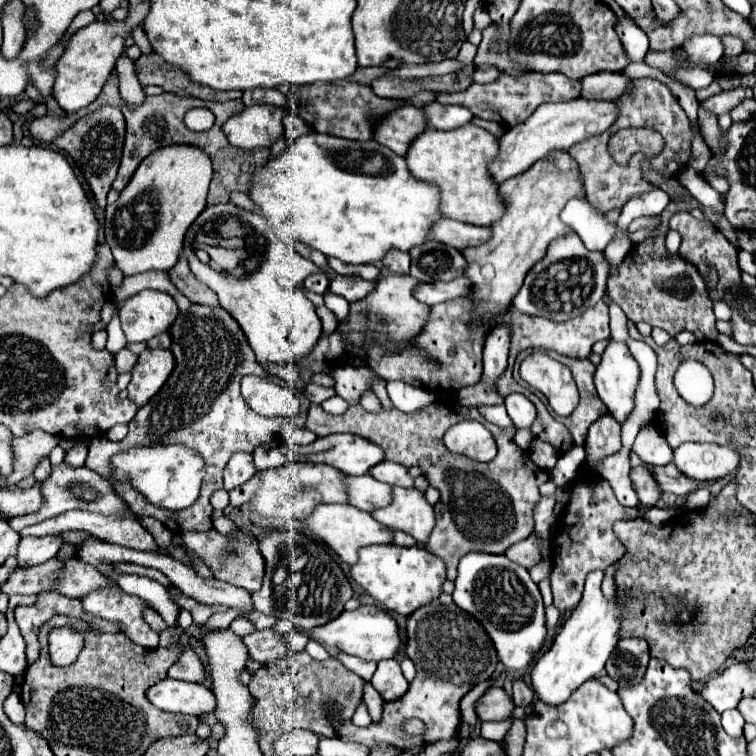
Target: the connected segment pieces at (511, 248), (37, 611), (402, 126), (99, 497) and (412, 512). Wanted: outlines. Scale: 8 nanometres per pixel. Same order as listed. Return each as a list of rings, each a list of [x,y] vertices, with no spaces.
[[[554,151],[538,159],[528,171],[506,179],[500,185],[500,193],[506,201],[506,213],[492,225],[492,239],[480,247],[462,251],[468,261],[466,277],[476,289],[470,297],[476,299],[482,321],[488,321],[488,315],[492,317],[512,303],[526,273],[544,257],[550,241],[574,233],[560,221],[560,211],[570,197],[586,197],[580,167],[568,151]]]
[[[44,591],[38,595],[38,601],[30,607],[16,607],[14,611],[16,615],[16,623],[26,639],[26,657],[28,657],[28,667],[32,663],[36,663],[38,655],[40,655],[40,643],[38,643],[38,631],[40,627],[52,619],[54,615],[68,615],[68,617],[78,617],[88,622],[96,631],[108,631],[108,633],[116,633],[118,625],[104,621],[100,617],[88,615],[82,609],[82,603],[78,599],[64,599],[62,595],[58,595],[56,591]]]
[[[412,105],[398,107],[392,111],[374,133],[374,139],[378,143],[384,143],[388,149],[392,149],[398,155],[406,155],[410,143],[414,137],[418,137],[426,129],[424,111]]]
[[[62,461],[60,465],[52,467],[52,475],[40,483],[40,491],[44,497],[42,509],[32,515],[26,515],[26,517],[10,519],[12,529],[20,531],[32,523],[40,523],[44,519],[56,517],[68,509],[84,509],[84,511],[94,511],[94,513],[102,513],[102,515],[116,515],[116,517],[126,515],[126,511],[122,511],[122,499],[110,491],[108,481],[104,477],[100,477],[96,471],[90,471],[88,467],[72,467],[66,461]]]
[[[394,487],[392,505],[376,509],[372,517],[394,531],[404,531],[412,535],[418,543],[426,543],[432,527],[436,525],[434,507],[426,501],[424,493],[414,487]]]

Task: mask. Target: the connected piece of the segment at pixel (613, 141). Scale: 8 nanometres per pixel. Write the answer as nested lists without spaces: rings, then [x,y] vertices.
[[[630,127],[620,129],[616,135],[610,137],[608,149],[610,155],[618,165],[628,165],[634,153],[643,153],[648,159],[659,155],[663,149],[664,140],[658,131],[646,127]]]

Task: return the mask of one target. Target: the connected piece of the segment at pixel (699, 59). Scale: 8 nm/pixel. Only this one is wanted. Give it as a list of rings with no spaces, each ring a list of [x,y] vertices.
[[[716,35],[688,39],[688,43],[680,45],[680,51],[684,51],[684,63],[692,63],[692,67],[710,67],[724,57],[724,47]]]

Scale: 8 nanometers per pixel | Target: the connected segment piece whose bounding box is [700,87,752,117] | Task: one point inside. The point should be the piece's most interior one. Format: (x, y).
(722, 103)

